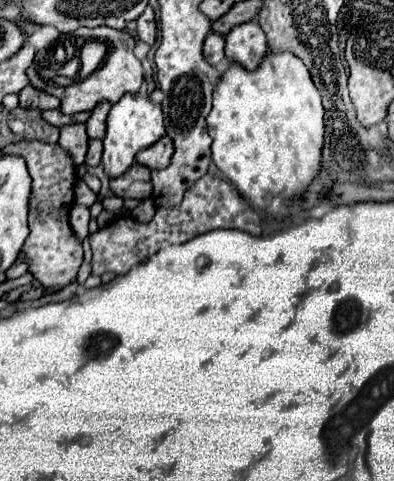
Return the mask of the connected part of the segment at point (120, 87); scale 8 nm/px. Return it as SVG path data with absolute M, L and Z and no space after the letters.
M99 26L94 29L89 29L87 27L78 28L71 33L73 37L81 37L84 39L95 39L99 42L105 42L107 44L107 56L105 56L105 62L101 64L101 68L97 68L89 78L83 78L81 82L73 82L65 88L61 86L55 86L51 82L45 82L37 72L33 72L33 66L27 70L27 76L31 80L31 84L37 88L37 90L43 90L51 96L57 96L61 100L61 106L59 110L63 114L75 114L75 112L83 112L83 110L93 110L95 104L99 100L109 100L111 104L119 102L119 98L127 92L135 94L139 92L139 86L143 82L143 66L141 62L135 58L133 54L133 48L135 48L135 40L127 34L127 32L121 32L121 30L113 30L108 26Z

